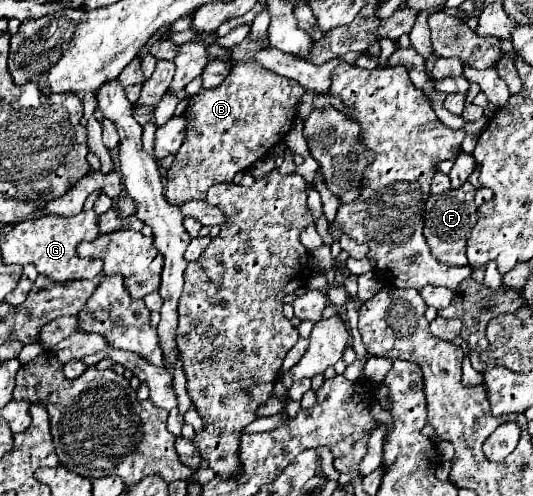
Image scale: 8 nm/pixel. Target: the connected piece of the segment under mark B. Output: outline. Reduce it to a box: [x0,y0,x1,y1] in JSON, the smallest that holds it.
[164,62,304,206]

